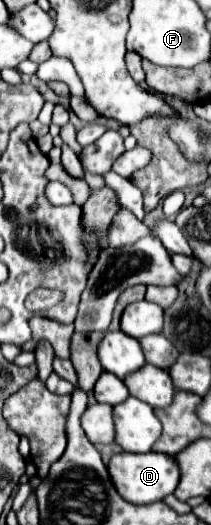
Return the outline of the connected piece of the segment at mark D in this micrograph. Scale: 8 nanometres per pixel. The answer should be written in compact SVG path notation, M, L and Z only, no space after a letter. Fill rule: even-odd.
M120 452L114 454L108 464L108 474L118 490L118 494L128 500L130 504L150 504L156 500L162 500L164 496L172 494L176 490L176 484L180 480L178 466L172 456L148 452L148 454L132 454L132 452Z

